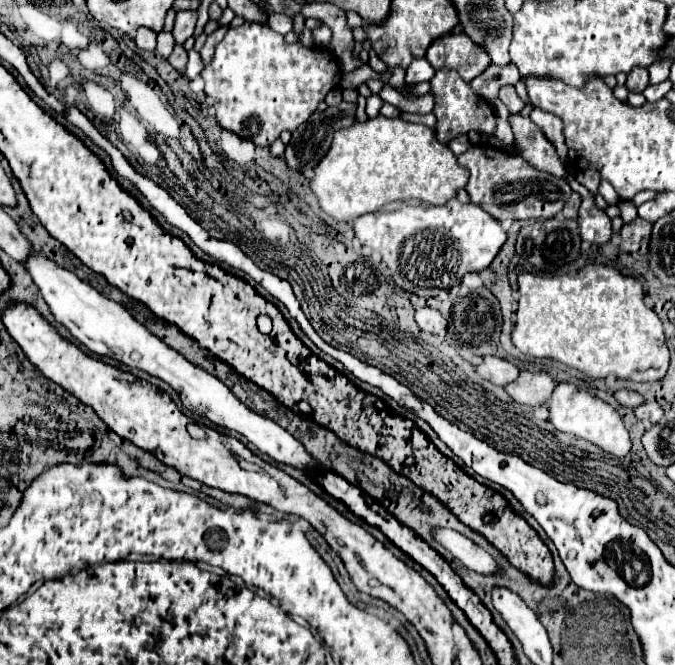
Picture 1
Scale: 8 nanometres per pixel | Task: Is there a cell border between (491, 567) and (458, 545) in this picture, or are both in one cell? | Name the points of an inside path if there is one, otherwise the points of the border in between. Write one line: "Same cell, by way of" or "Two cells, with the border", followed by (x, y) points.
Same cell, by way of (473, 559)

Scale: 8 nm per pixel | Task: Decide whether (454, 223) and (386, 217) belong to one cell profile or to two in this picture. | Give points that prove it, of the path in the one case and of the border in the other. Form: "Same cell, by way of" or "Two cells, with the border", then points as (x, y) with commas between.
Same cell, by way of (446, 219), (436, 221)

